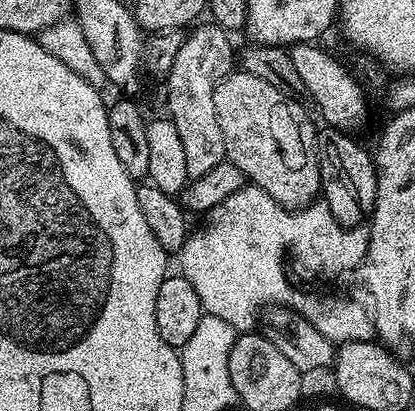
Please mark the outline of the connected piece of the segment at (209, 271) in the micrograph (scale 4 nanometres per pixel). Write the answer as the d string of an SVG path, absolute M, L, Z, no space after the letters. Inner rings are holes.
M252 185L239 188L231 197L215 205L207 219L209 228L194 230L179 253L180 274L191 281L195 293L199 293L204 314L220 317L239 333L249 333L266 309L274 305L297 306L301 307L300 314L308 322L325 336L335 337L338 344L351 339L369 339L374 334L373 320L358 300L356 303L341 295L304 291L299 284L289 280L289 271L285 268L285 254L290 251L298 265L309 271L313 279L327 278L333 267L356 269L369 244L369 232L364 226L339 225L323 201L314 201L300 209L284 207L263 193L263 189Z

